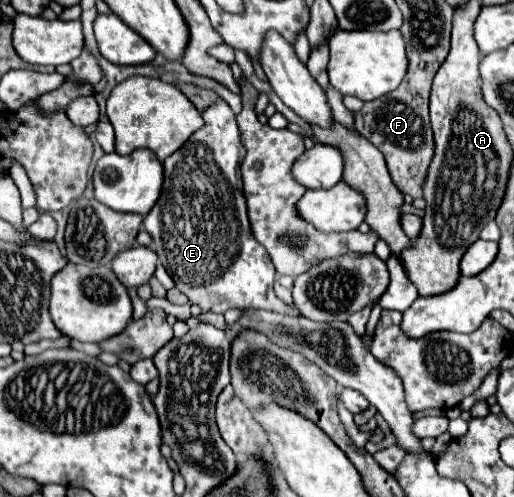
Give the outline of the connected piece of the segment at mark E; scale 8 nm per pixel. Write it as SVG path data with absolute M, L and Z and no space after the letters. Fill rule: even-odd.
M217 100L207 112L203 112L205 126L199 128L177 152L173 152L165 162L163 190L151 212L143 220L143 228L151 234L151 248L157 252L161 264L167 268L175 286L191 300L191 304L201 306L205 312L225 314L229 308L261 308L289 316L301 316L293 306L279 300L273 292L275 266L267 250L253 238L247 202L241 186L239 164L245 156L241 144L241 130L237 126L235 114L227 102Z

